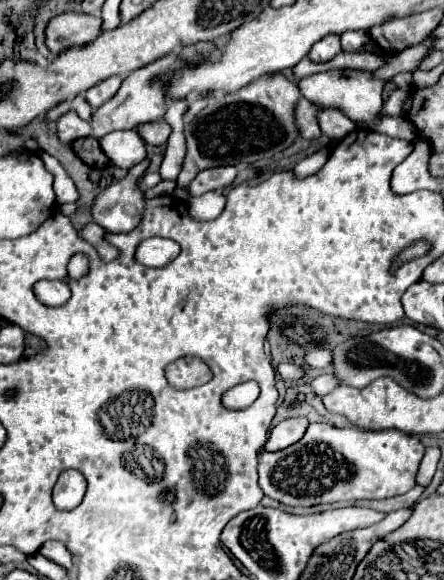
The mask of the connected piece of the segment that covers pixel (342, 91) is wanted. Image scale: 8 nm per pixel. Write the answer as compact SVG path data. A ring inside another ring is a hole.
M328 70L328 72L306 76L306 78L302 78L298 82L300 92L310 102L316 102L322 108L336 108L344 116L348 116L354 124L360 124L360 126L364 126L364 128L368 128L372 132L412 142L416 138L416 130L414 130L414 126L412 126L412 122L408 118L380 114L382 86L384 86L384 82L374 80L372 72L366 72L366 70Z

